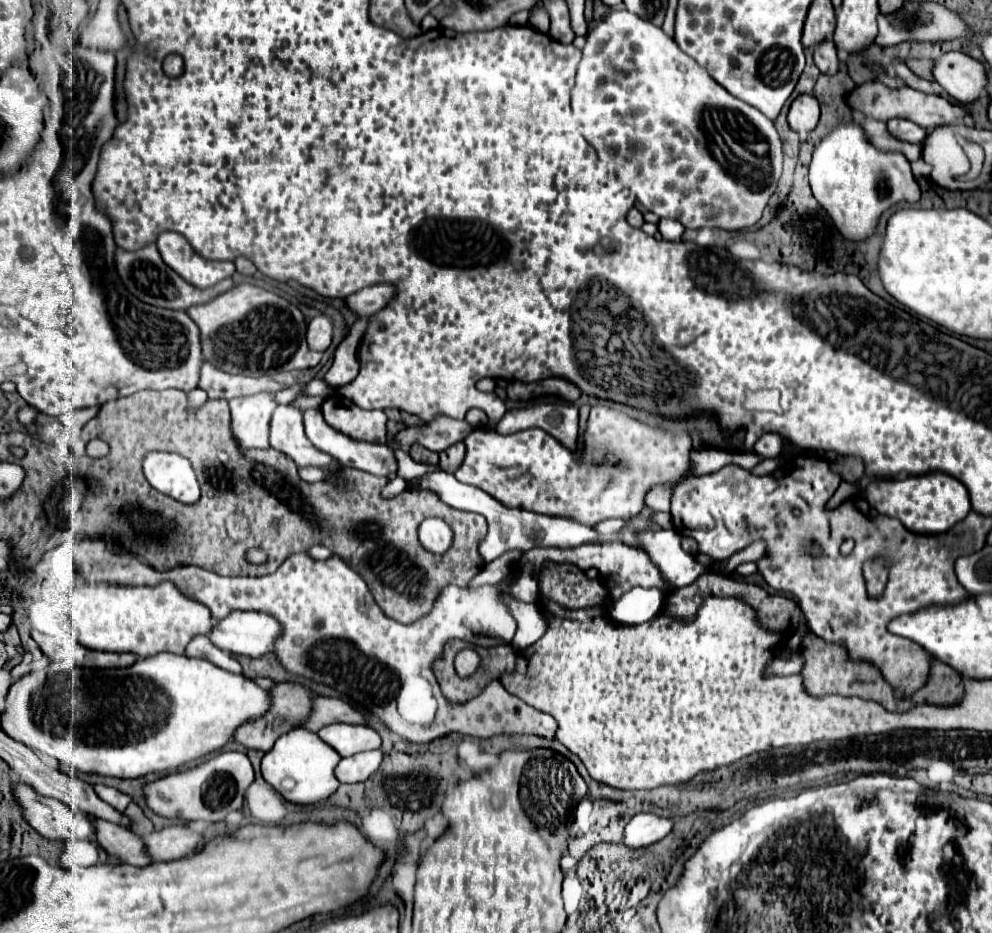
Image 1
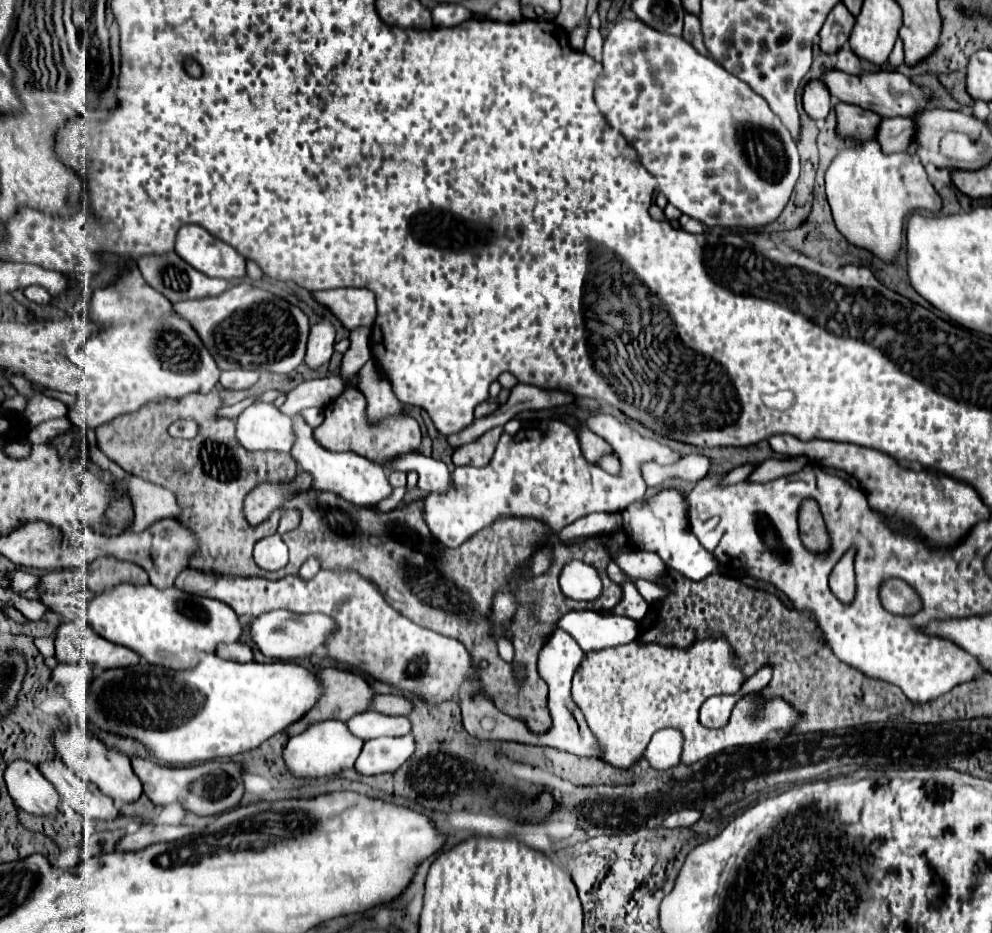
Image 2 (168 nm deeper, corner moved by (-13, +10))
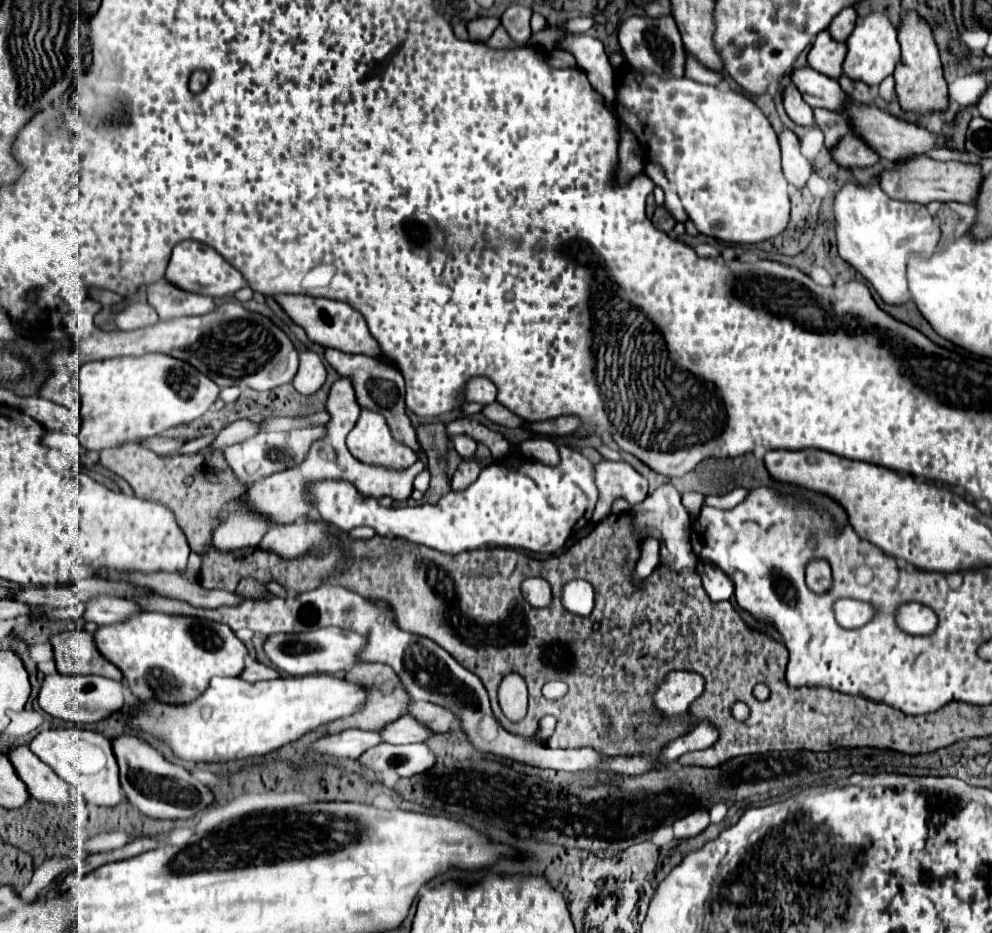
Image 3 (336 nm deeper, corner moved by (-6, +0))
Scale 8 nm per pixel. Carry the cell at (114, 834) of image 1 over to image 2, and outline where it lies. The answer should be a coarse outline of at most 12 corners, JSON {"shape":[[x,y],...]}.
{"shape":[[62,761],[38,769],[62,803],[82,817],[112,821],[120,815],[94,783],[76,777]]}

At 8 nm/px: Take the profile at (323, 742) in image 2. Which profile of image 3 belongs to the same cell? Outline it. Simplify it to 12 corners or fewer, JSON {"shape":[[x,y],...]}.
{"shape":[[345,729],[313,749],[331,757],[359,759],[383,739],[377,731]]}

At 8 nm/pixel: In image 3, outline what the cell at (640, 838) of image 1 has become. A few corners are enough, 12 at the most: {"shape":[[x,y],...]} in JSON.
{"shape":[[707,809],[673,823],[677,839],[695,837],[711,823]]}

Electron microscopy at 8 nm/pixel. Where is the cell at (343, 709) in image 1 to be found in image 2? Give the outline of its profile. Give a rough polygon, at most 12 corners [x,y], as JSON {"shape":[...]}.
{"shape":[[374,695],[368,711],[406,715],[410,703],[396,695]]}

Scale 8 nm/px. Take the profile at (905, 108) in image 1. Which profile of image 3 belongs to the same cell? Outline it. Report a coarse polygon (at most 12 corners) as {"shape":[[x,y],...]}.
{"shape":[[811,67],[789,73],[803,101],[839,111],[847,101],[839,83]]}

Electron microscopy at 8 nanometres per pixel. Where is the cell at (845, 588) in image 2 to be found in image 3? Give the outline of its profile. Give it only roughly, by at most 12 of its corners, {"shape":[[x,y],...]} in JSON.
{"shape":[[855,599],[835,601],[835,619],[845,629],[863,627],[873,605]]}

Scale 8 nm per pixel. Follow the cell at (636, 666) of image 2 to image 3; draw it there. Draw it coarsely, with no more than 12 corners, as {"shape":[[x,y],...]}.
{"shape":[[671,671],[655,693],[667,717],[687,717],[699,673]]}

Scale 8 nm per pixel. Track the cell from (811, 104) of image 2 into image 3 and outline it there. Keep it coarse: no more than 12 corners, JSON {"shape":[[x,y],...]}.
{"shape":[[795,85],[783,89],[783,107],[793,123],[813,125],[813,109]]}

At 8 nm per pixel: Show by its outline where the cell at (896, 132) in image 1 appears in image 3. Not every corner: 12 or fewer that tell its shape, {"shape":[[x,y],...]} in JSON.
{"shape":[[853,133],[831,149],[841,167],[873,167],[877,153]]}

